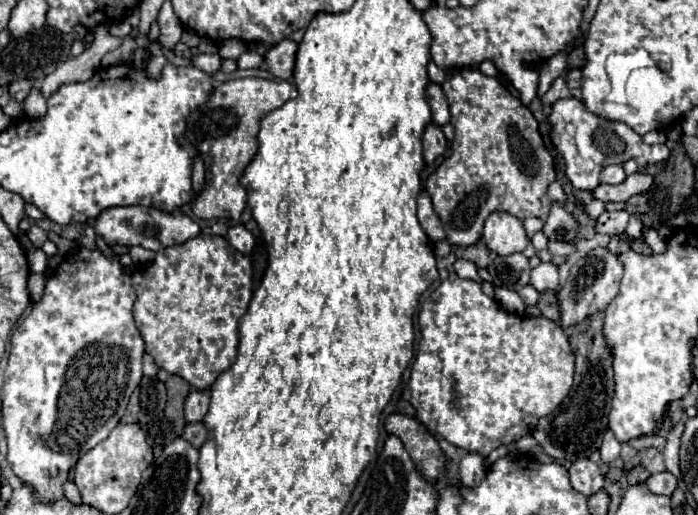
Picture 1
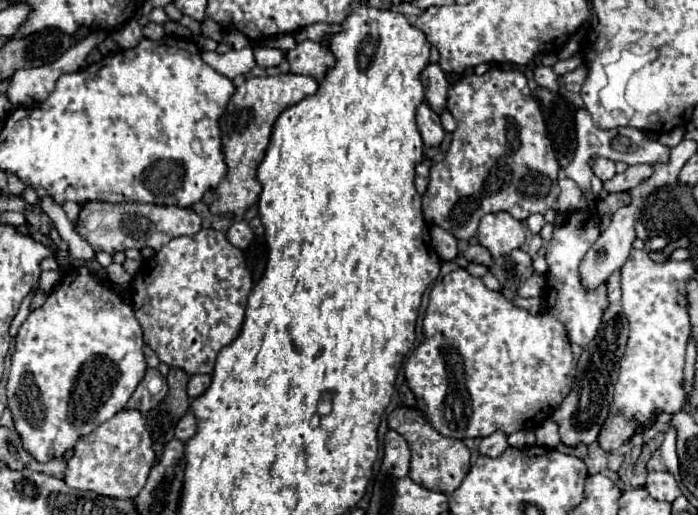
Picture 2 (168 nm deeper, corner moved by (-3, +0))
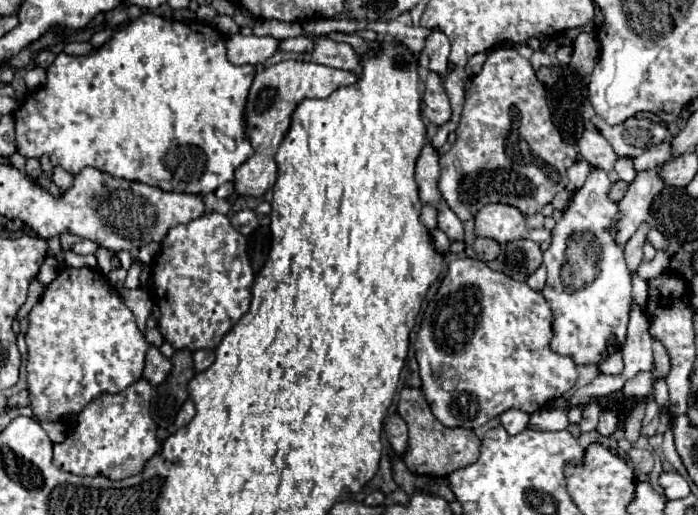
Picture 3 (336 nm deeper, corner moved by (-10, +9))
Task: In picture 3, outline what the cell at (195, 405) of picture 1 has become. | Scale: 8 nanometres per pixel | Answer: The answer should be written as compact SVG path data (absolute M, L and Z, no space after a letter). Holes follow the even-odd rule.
M196 351L194 353L194 367L196 367L196 373L202 373L206 371L210 365L214 363L214 351Z

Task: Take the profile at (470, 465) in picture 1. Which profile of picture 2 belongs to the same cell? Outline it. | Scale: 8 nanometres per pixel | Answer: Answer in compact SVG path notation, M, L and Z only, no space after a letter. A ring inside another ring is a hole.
M497 430L497 432L493 432L493 434L489 434L489 436L485 436L485 438L481 440L479 452L481 452L481 454L491 454L491 456L495 456L495 454L501 454L507 446L509 446L509 444L507 444L507 434L501 432L501 430Z

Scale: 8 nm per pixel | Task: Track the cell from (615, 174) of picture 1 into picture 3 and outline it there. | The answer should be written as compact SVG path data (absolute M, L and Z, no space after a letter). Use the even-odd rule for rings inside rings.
M584 131L582 139L578 141L580 147L580 157L588 161L594 167L612 171L618 155L614 153L612 145L598 133L598 131Z

